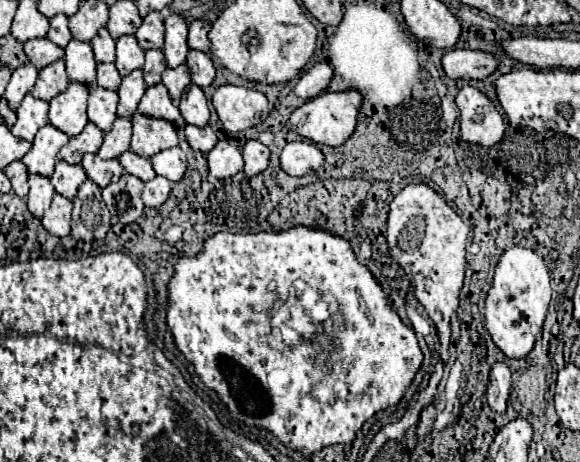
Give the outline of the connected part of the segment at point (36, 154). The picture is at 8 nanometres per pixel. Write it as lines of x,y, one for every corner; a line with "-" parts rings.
46,124
44,128
40,128
40,132
36,134
36,138
32,142
30,152
22,158
28,172
50,178
58,152
64,144
68,144
68,140
70,138
64,136
64,132
52,128
52,124

